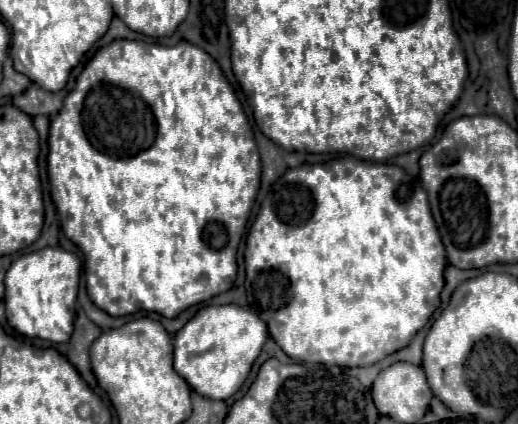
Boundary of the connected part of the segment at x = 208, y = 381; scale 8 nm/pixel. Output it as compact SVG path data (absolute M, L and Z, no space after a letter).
M209 305L175 335L173 367L199 395L225 401L247 381L267 335L267 325L257 313L239 305Z

